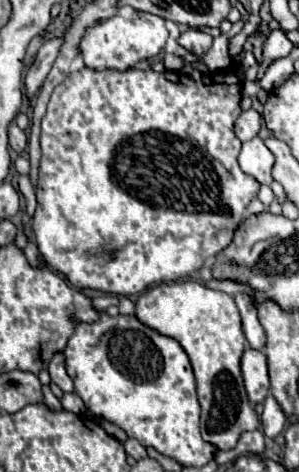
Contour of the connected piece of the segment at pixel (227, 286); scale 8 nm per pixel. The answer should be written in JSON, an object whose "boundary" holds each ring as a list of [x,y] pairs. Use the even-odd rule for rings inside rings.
{"boundary":[[[209,280],[209,282],[205,282],[205,286],[207,286],[207,288],[213,288],[213,290],[221,290],[221,292],[227,292],[227,294],[249,292],[251,296],[255,296],[255,292],[253,292],[249,286],[243,286],[243,284],[231,282],[231,280],[223,280],[223,282],[215,282],[215,280]]]}

